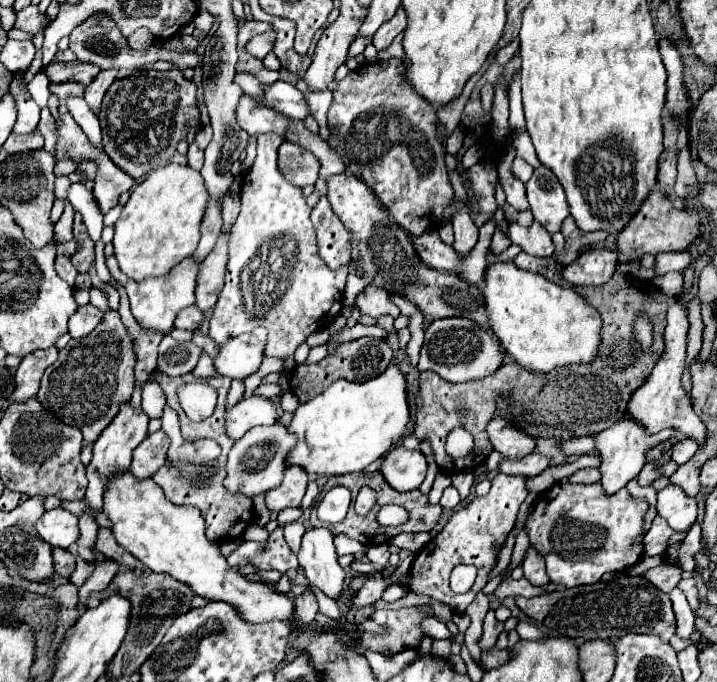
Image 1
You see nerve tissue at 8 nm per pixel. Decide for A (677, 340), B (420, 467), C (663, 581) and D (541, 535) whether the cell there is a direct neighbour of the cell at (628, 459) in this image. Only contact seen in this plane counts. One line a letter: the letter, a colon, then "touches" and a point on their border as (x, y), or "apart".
A: touches (643, 428)
B: apart
C: apart
D: touches (606, 493)

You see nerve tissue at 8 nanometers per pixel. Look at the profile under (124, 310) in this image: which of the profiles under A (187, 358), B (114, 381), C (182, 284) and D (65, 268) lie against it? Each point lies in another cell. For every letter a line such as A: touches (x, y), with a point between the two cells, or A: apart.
A: touches (157, 352)
B: touches (132, 345)
C: touches (132, 312)
D: apart

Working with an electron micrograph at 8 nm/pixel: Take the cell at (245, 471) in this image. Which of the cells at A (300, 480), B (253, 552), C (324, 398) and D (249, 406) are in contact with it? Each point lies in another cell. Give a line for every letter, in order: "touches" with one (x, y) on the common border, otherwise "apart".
A: touches (279, 484)
B: apart
C: touches (291, 446)
D: touches (254, 427)

